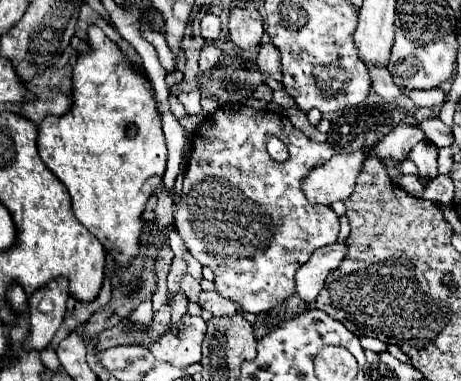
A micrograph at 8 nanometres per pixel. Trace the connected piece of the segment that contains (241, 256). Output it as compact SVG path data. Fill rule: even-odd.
M240 103L222 105L210 117L206 117L204 123L192 133L190 143L192 151L184 175L182 201L172 205L178 235L200 265L214 271L218 279L218 293L224 299L238 303L244 313L264 313L266 309L282 305L282 301L294 293L296 269L308 261L314 249L334 243L340 231L338 215L330 207L312 207L300 189L306 173L326 163L334 155L332 147L328 143L308 139L288 121L288 117L276 111L258 111ZM268 135L284 141L290 151L288 161L276 163L268 155Z

